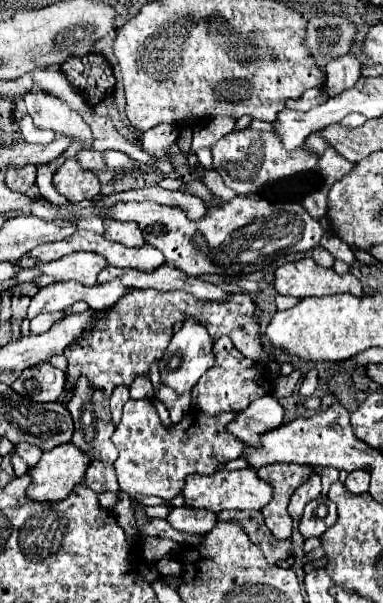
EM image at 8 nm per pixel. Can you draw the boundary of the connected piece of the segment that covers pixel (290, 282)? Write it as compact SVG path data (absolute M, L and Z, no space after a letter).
M305 256L297 262L283 264L275 270L273 286L279 294L307 298L307 296L329 296L351 292L361 296L361 282L351 272L337 274L331 268L323 268L315 264L311 256Z

